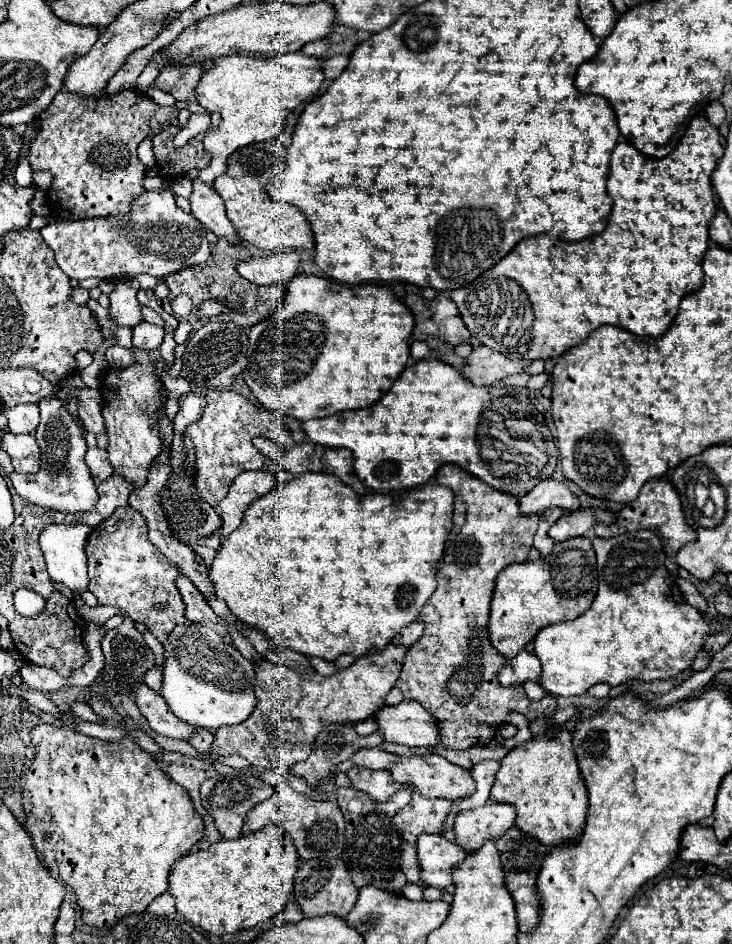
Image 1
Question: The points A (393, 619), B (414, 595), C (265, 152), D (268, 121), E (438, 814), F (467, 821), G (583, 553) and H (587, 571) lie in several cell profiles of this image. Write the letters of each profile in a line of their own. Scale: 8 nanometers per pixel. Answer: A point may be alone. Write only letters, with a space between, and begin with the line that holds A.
A B
C
D
E
F
G H

